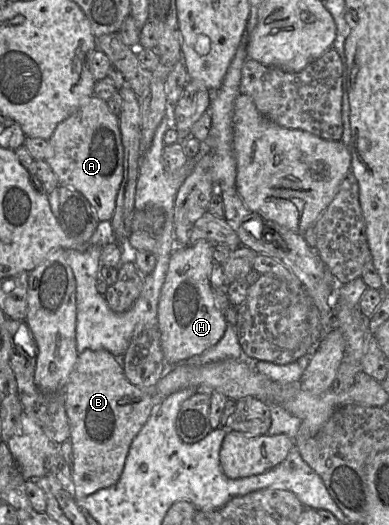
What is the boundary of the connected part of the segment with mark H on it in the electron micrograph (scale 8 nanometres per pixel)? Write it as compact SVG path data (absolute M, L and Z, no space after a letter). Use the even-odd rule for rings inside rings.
M208 241L190 246L177 246L169 261L158 302L158 322L161 347L168 366L181 364L215 346L228 327L225 314L214 303L210 276L214 265L214 247Z

